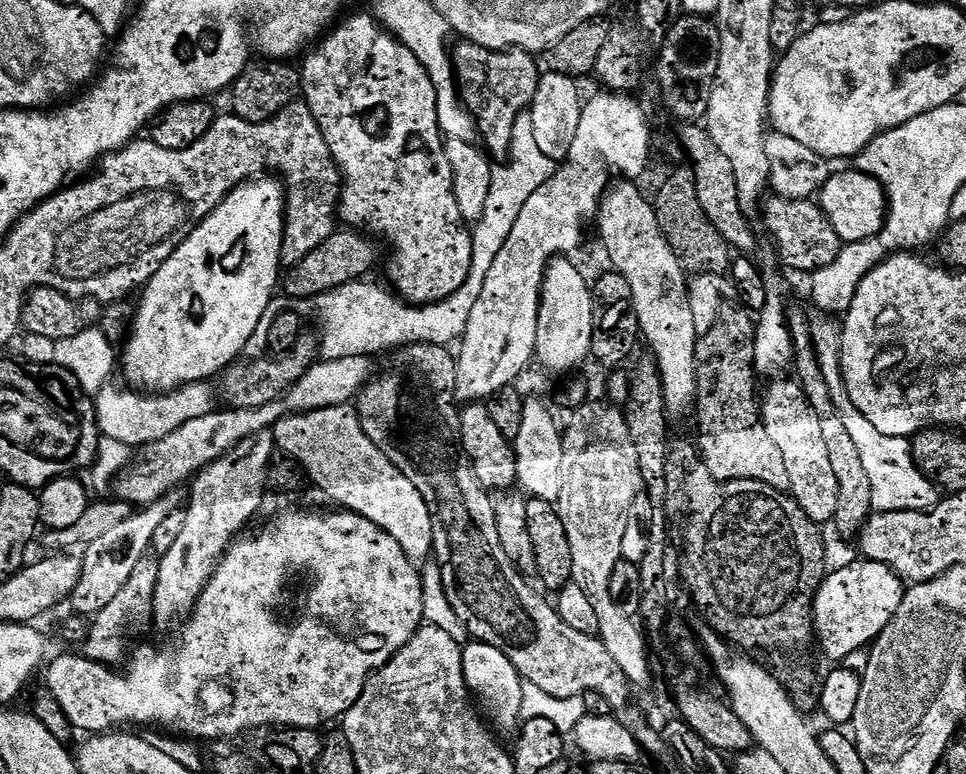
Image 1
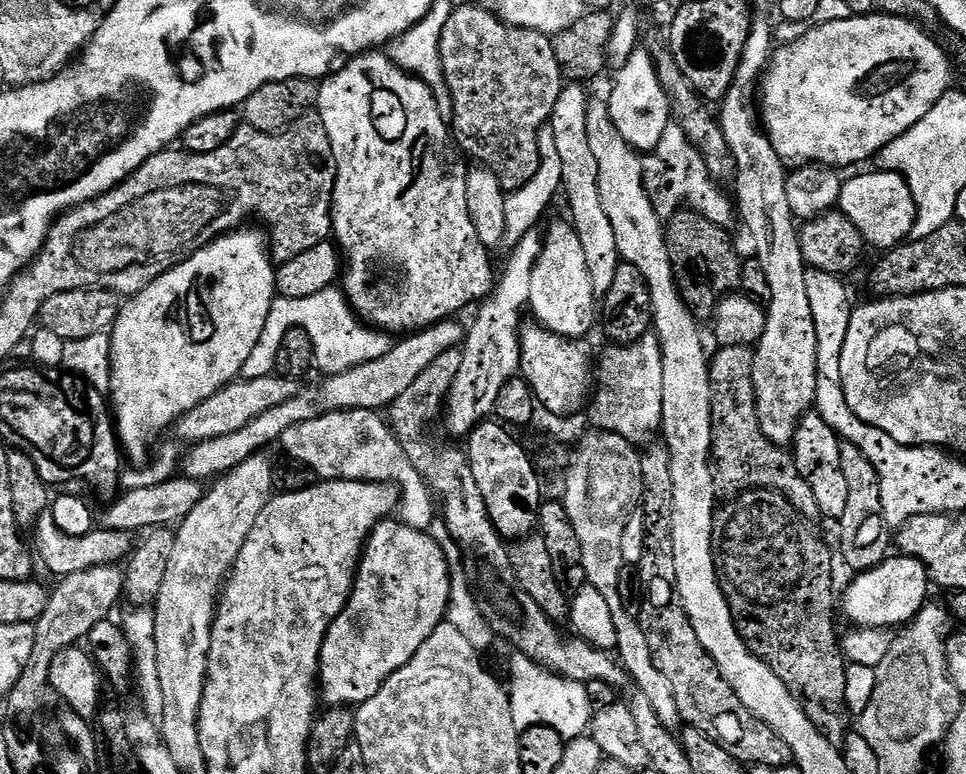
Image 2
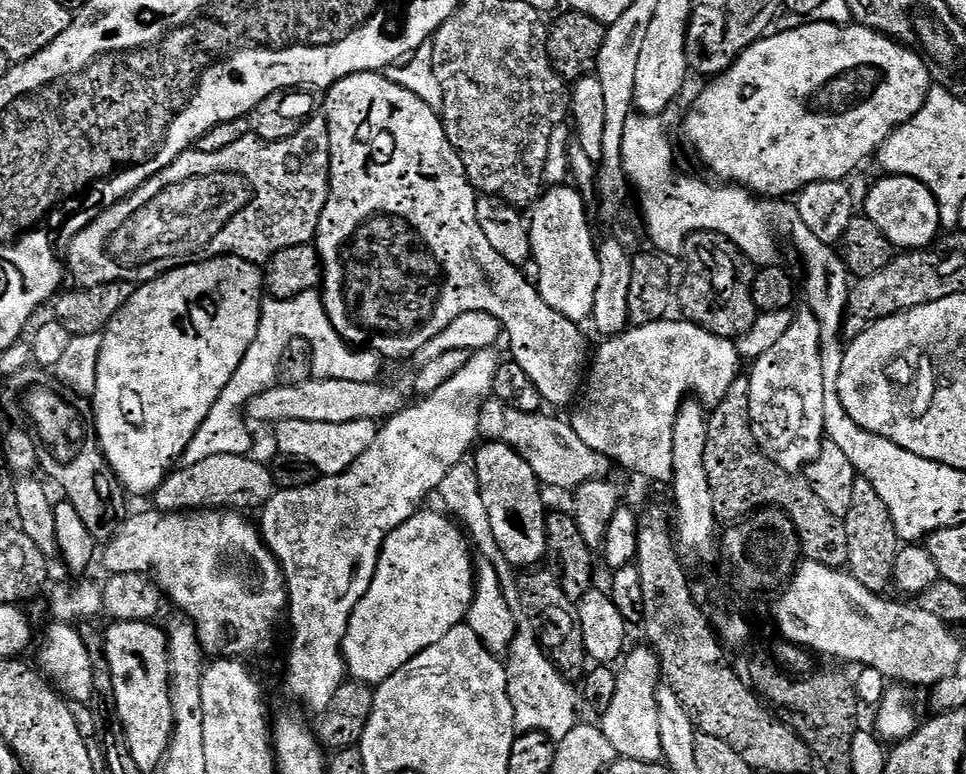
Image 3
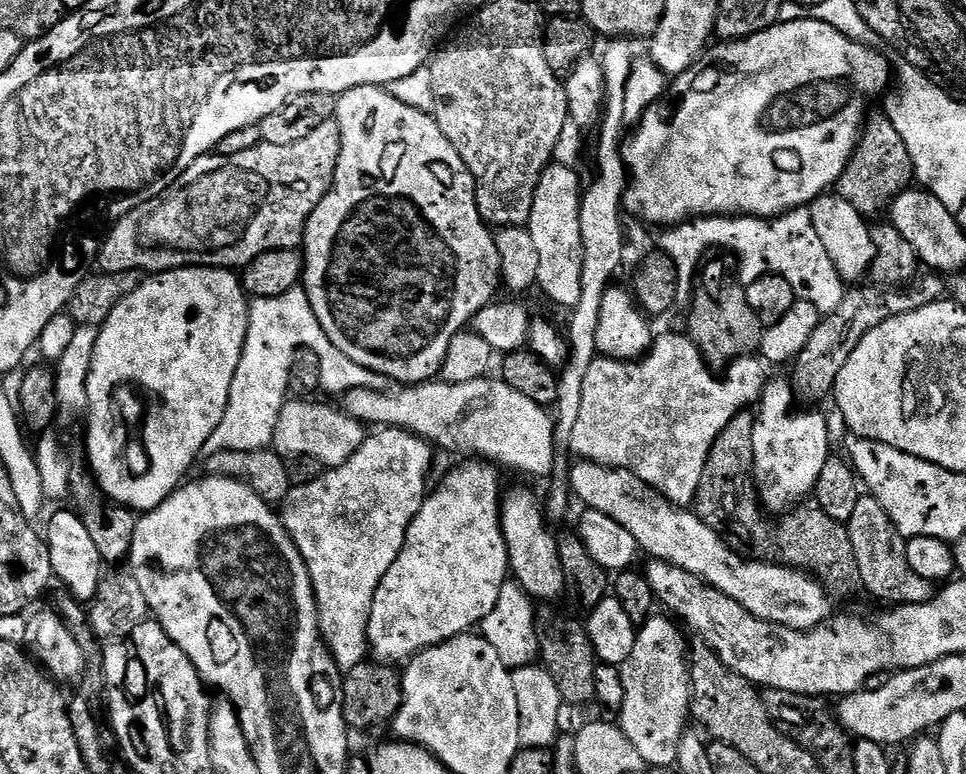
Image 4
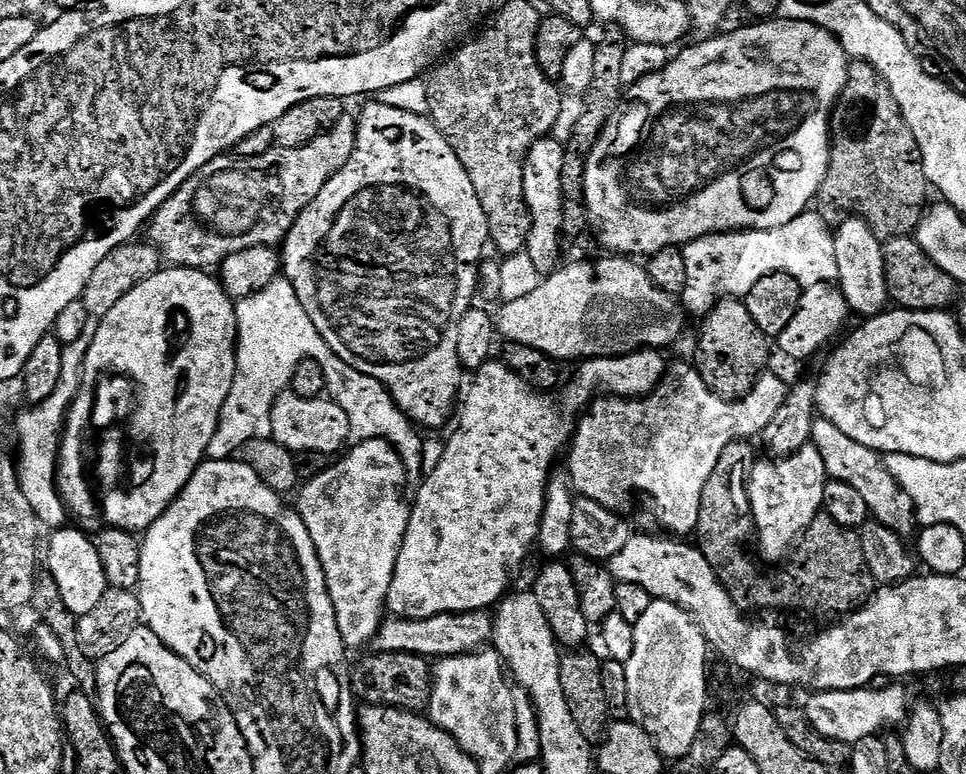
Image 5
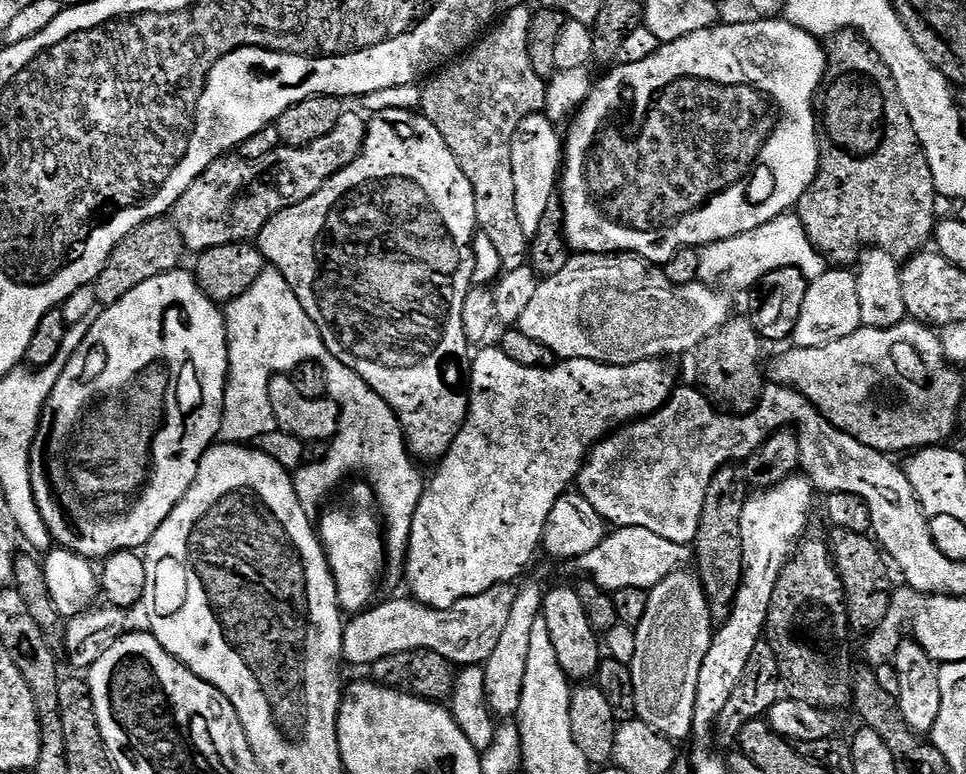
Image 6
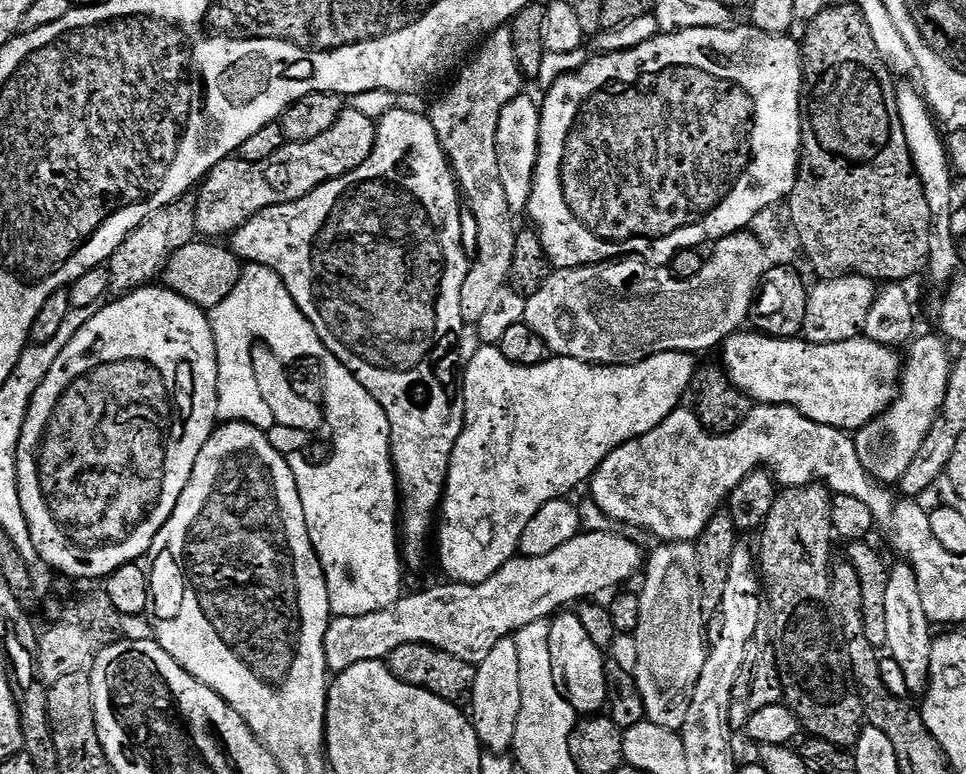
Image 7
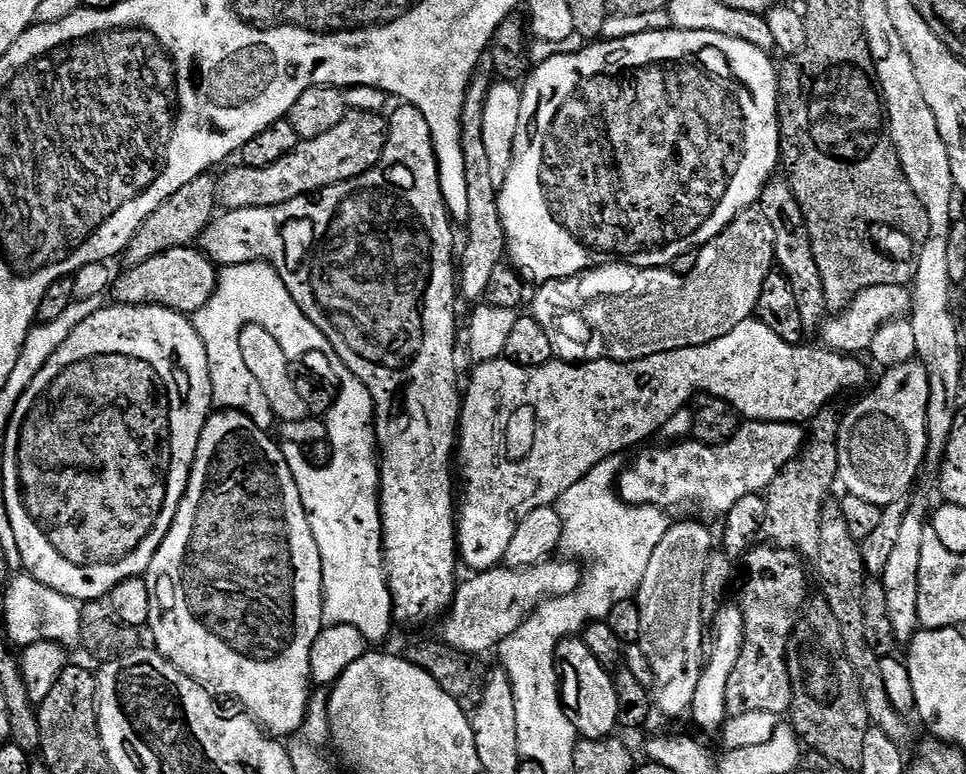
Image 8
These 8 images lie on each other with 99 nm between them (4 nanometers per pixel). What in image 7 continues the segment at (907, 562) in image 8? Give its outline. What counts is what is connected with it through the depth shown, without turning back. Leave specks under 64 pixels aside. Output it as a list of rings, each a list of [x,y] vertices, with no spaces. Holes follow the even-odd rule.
[[[894,564],[890,570],[890,582],[886,588],[886,636],[887,651],[896,662],[905,686],[918,696],[927,691],[930,662],[933,656],[934,638],[930,636],[932,622],[922,605],[920,581],[917,569],[908,564]]]

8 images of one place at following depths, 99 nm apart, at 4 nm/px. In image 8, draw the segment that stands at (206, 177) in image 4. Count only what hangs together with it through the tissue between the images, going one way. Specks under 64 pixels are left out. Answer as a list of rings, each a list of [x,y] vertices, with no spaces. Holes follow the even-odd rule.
[[[353,111],[334,130],[322,134],[313,140],[305,140],[286,158],[278,158],[274,166],[261,168],[246,168],[237,166],[233,172],[228,173],[218,184],[218,200],[225,209],[234,208],[269,208],[297,200],[300,196],[311,196],[324,188],[339,186],[342,182],[352,180],[364,172],[371,172],[381,163],[386,147],[386,124],[374,112]]]

